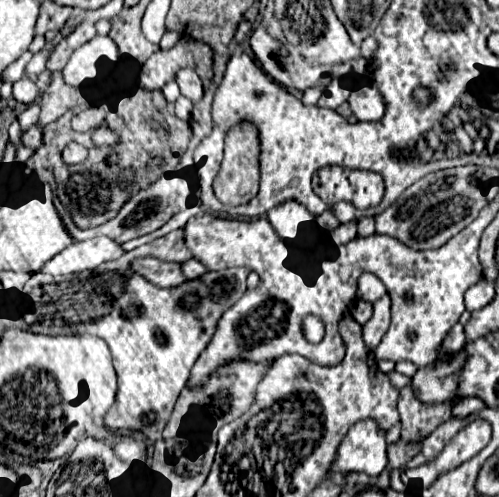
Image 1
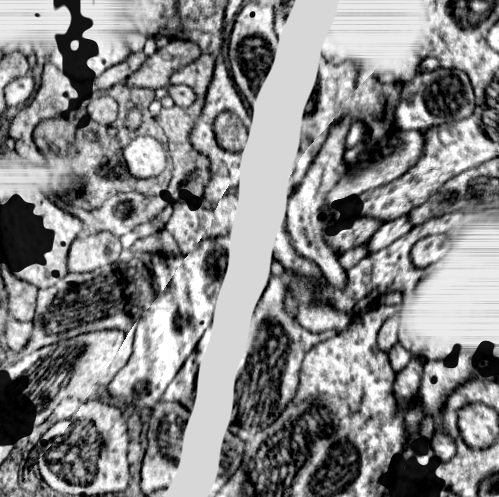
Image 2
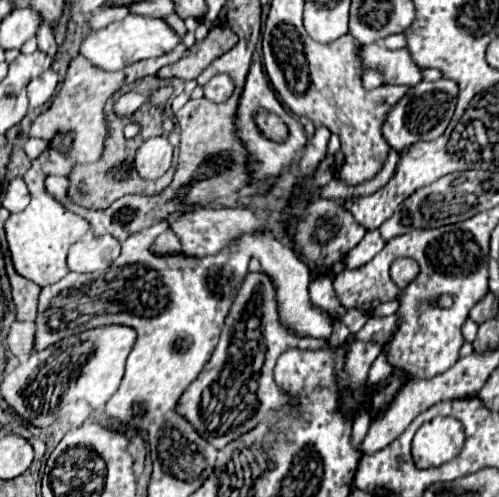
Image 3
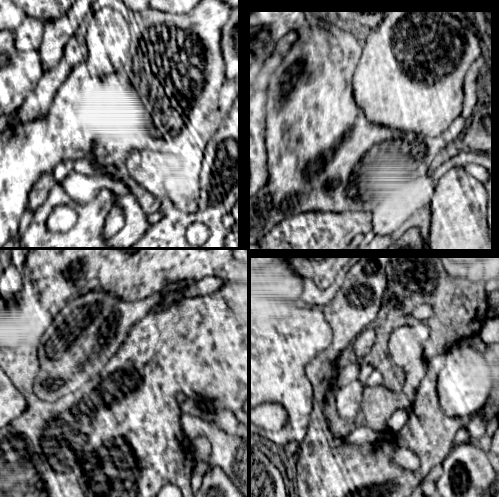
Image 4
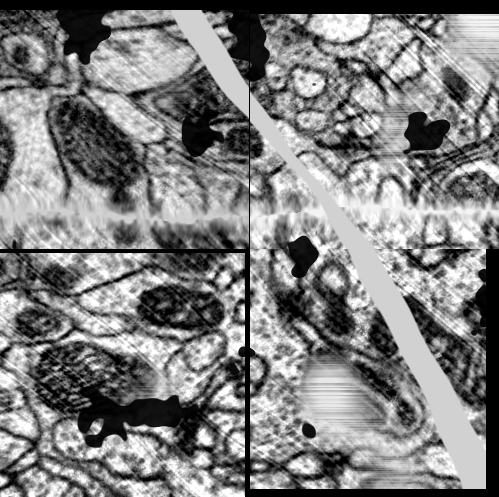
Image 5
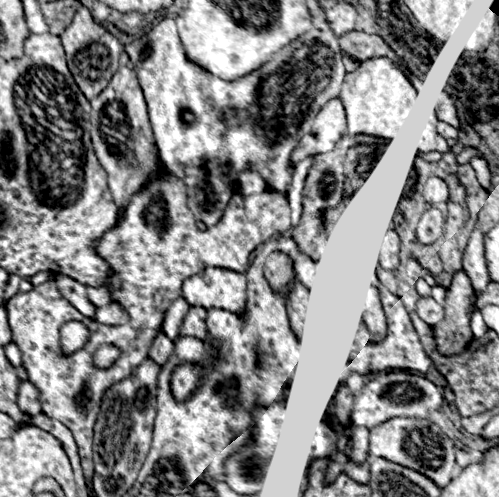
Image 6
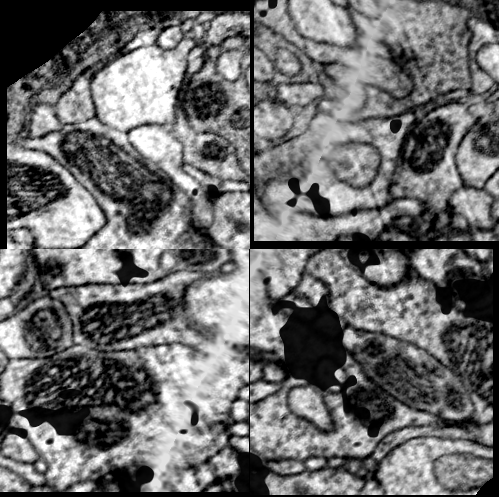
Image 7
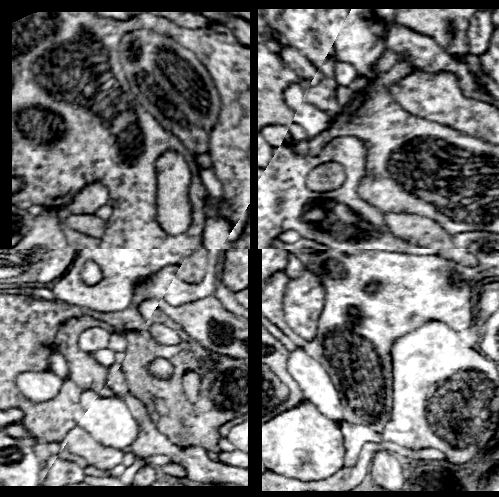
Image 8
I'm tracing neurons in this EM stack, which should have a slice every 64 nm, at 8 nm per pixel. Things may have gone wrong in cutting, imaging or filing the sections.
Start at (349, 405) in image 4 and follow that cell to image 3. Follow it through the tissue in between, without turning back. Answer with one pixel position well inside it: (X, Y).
(220, 88)

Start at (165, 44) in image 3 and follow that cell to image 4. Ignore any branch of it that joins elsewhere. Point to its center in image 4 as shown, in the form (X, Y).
(462, 383)

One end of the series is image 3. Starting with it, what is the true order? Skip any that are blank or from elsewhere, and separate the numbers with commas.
3, 2, 7, 6, 1, 8, 5, 4

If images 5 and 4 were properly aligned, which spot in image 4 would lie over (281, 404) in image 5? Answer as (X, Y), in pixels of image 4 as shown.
(80, 270)

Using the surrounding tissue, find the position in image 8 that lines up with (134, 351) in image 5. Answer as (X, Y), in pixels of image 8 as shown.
(400, 197)

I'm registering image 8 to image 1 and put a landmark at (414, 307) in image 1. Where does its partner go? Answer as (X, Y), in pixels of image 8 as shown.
(268, 97)

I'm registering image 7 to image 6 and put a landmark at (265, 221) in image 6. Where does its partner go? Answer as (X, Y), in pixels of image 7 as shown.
(244, 216)

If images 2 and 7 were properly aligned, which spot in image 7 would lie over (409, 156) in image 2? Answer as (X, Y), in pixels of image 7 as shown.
(391, 287)

